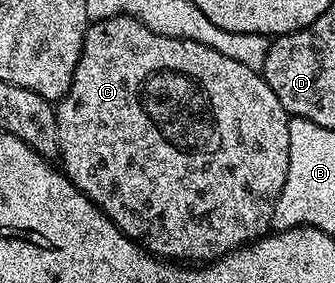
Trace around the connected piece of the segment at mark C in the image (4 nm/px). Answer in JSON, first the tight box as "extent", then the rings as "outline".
{"extent":[55,16,289,262],"outline":[[[113,16],[108,20],[94,21],[88,27],[73,82],[62,100],[58,101],[55,117],[59,139],[58,159],[63,160],[61,168],[67,179],[91,199],[128,238],[147,249],[151,255],[168,262],[210,262],[272,231],[274,206],[281,197],[285,178],[289,174],[289,117],[285,106],[277,102],[277,94],[269,90],[256,69],[241,66],[241,62],[201,42],[153,34],[149,26],[137,22],[131,16]]]}

